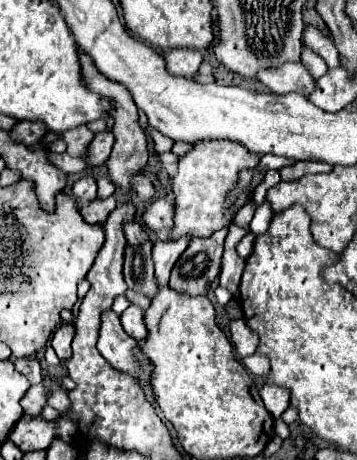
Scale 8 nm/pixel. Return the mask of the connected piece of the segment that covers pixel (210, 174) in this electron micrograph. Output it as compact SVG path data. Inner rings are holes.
M201 140L197 144L191 144L189 152L179 158L177 174L171 176L171 188L175 194L175 224L169 232L169 240L177 238L209 238L213 232L227 228L231 220L235 218L237 210L245 206L251 198L255 188L263 182L263 172L255 172L251 184L237 194L237 200L233 206L227 206L227 198L231 190L239 184L239 172L241 170L255 170L261 156L249 152L245 146L233 140Z

